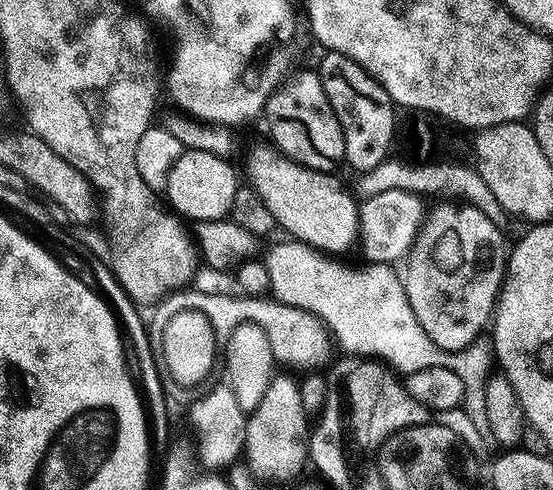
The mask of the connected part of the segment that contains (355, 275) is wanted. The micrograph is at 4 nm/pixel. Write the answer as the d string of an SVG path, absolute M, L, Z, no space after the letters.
M282 240L286 241L272 246L264 254L273 300L317 317L326 326L333 344L342 348L343 354L377 359L402 375L430 367L450 367L464 382L466 393L462 407L466 409L475 431L486 441L492 439L484 391L494 356L487 342L478 341L461 353L443 352L417 321L408 303L403 278L399 274L397 277L389 264L370 263L367 269L349 269L338 262L341 260L321 253L302 241Z

